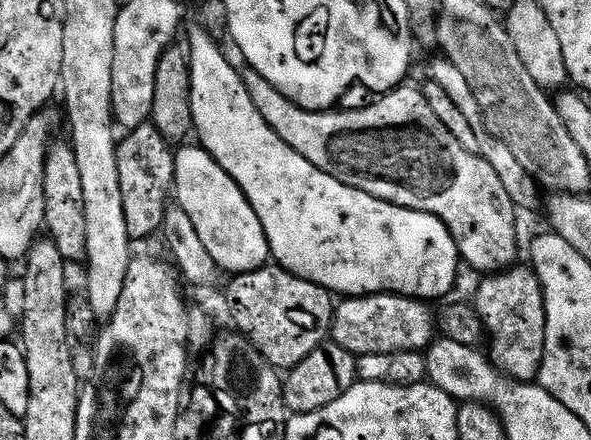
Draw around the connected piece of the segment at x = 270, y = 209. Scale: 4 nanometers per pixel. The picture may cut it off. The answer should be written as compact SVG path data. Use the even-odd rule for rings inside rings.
M191 24L188 57L197 143L238 183L252 210L256 210L256 218L260 218L260 226L264 226L268 238L273 263L342 298L397 294L431 302L437 296L448 295L458 280L460 257L444 222L432 214L401 208L372 194L364 194L364 190L356 190L324 174L324 170L316 170L308 158L300 158L300 154L260 118L260 110L256 110L252 98L248 98L241 71L226 61L223 45L214 41L201 24Z

